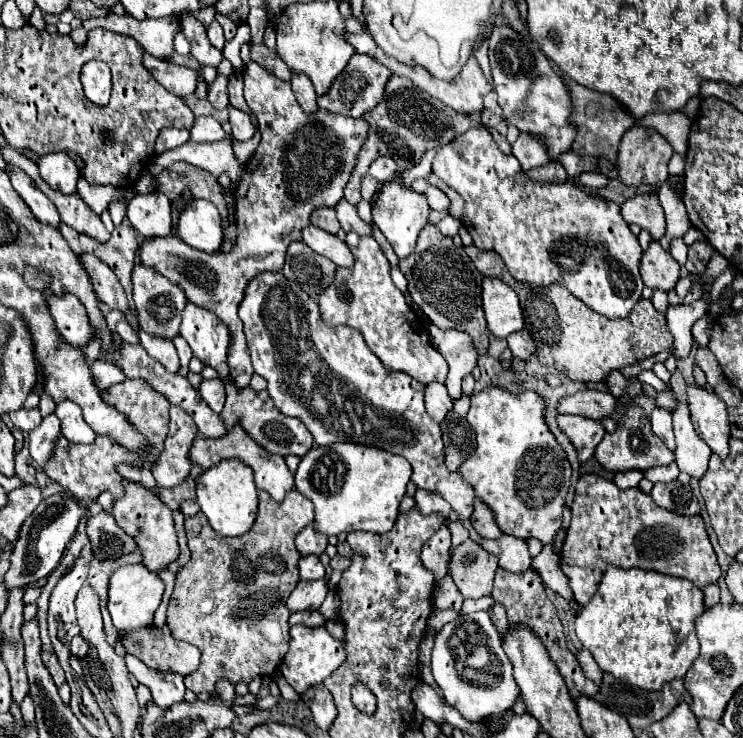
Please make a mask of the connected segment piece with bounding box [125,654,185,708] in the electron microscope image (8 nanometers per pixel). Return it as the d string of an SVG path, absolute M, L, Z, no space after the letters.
M125 656L127 668L129 672L137 678L139 684L145 684L151 694L153 694L153 702L159 708L169 708L175 702L183 702L183 694L185 694L185 684L183 684L183 676L181 674L173 674L173 672L159 672L153 668L147 668L139 658L135 656Z

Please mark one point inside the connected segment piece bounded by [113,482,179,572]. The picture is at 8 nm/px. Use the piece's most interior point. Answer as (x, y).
(140, 513)

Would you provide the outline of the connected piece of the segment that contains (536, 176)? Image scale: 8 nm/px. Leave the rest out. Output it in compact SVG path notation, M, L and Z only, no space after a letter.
M549 162L549 164L541 166L541 168L531 168L527 172L527 176L531 180L543 180L543 182L567 182L567 172L557 162Z

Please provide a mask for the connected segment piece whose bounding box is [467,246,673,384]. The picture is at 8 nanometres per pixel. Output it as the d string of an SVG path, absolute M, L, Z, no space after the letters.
M469 246L467 254L485 278L499 278L517 292L525 316L525 328L537 344L539 362L543 366L551 366L563 372L571 380L597 384L609 372L619 370L623 366L631 366L661 350L671 350L673 346L673 338L667 328L665 316L653 308L651 300L639 300L635 310L627 318L609 320L585 306L561 284L533 286L509 278L501 256L497 256L495 252L485 252L475 246Z

